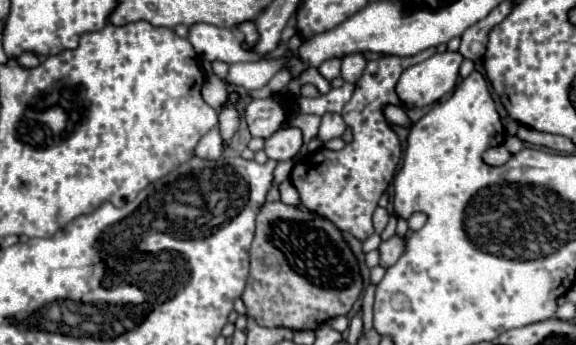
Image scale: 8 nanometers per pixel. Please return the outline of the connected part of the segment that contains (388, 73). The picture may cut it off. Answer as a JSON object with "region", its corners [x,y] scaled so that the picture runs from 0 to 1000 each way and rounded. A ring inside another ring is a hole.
{"region":[[[743,139],[712,168],[660,162],[653,174],[642,174],[632,197],[632,214],[615,243],[615,272],[608,296],[594,313],[597,354],[601,365],[608,365],[615,406],[587,441],[559,429],[552,441],[531,446],[510,475],[507,533],[521,557],[524,597],[569,632],[587,667],[608,672],[628,701],[649,678],[646,620],[656,597],[663,557],[684,516],[691,470],[698,458],[694,406],[667,342],[667,307],[701,307],[688,272],[688,238],[694,214],[715,186],[747,168],[750,157],[757,157],[757,139]]]}

